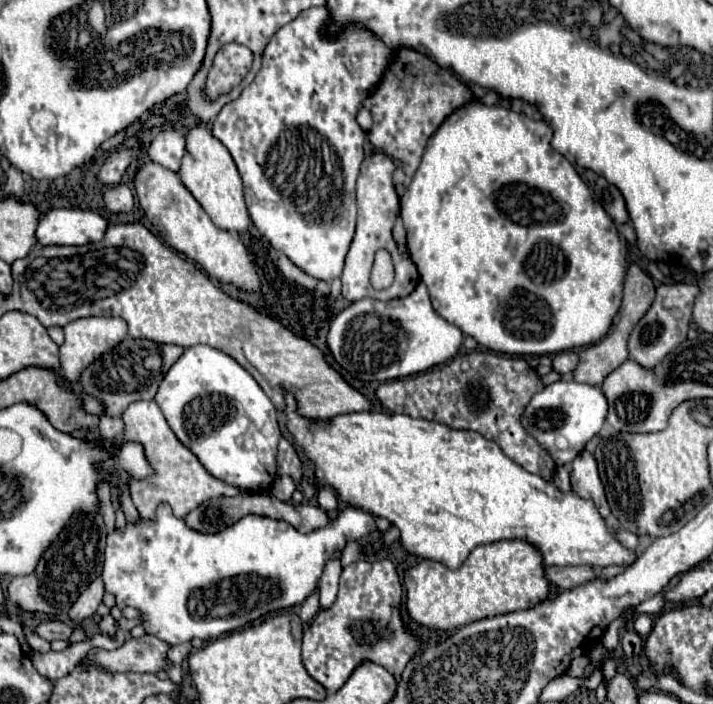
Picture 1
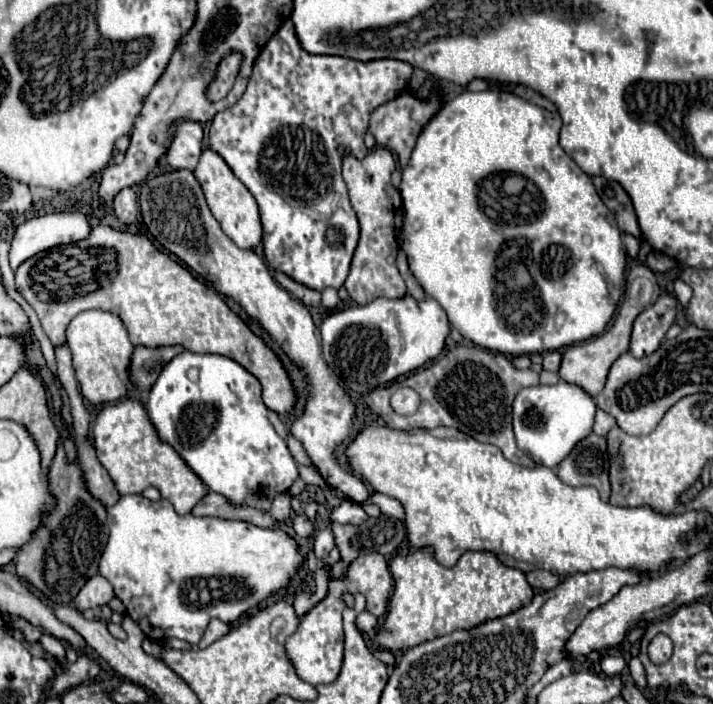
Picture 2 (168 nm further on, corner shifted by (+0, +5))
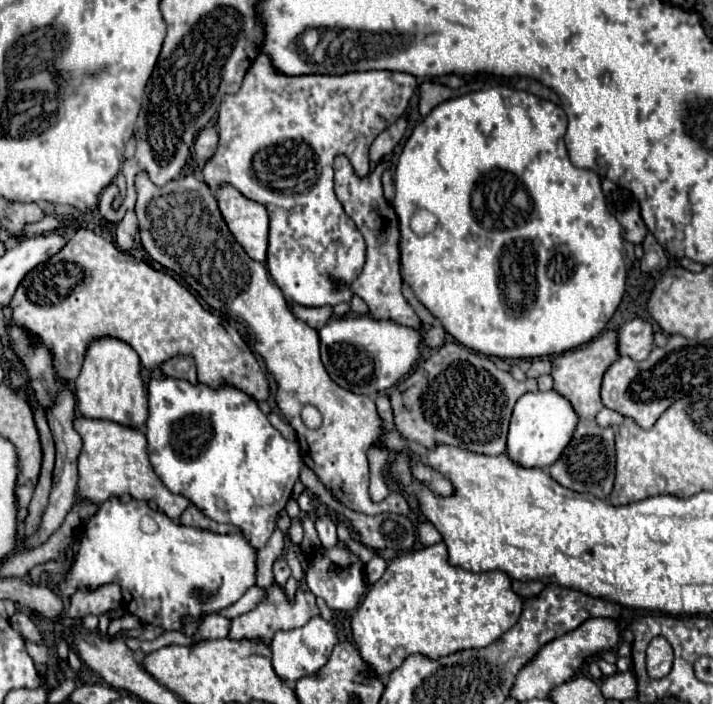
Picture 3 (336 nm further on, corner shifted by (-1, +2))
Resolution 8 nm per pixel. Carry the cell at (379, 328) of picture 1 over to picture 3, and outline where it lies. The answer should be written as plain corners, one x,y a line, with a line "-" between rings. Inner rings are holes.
345,315
345,317
333,317
323,329
319,329
319,337
321,337
321,361
331,379
343,389
349,389
353,393
375,395
393,387
403,375
411,371
411,367
421,357
421,345
425,335
421,329
397,325
391,319
373,319
371,315

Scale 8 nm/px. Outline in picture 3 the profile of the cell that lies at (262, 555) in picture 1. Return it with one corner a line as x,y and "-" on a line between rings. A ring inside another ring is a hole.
111,497
101,503
99,511
91,517
91,521
83,529
83,541
81,549
77,553
75,565
65,577
65,581
59,585
61,593
65,597
71,597
75,589
87,587
95,589
105,583
117,583
121,585
125,609
135,615
143,625
151,623
161,627
163,631
181,631
183,621
187,617
193,617
195,621
201,621
201,617
209,613
217,613
229,605
233,605
241,595
255,585
257,575
257,549
241,537
241,533
209,533
207,529
189,529
187,525
181,525
159,509
151,509
147,501
129,501
121,503
117,497
-
151,517
157,523
157,531
145,533
141,529
141,519

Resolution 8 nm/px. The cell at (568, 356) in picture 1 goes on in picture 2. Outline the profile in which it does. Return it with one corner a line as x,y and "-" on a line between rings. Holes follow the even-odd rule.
546,352
542,356
542,368
544,370
550,370
550,372
556,372
560,368
560,352

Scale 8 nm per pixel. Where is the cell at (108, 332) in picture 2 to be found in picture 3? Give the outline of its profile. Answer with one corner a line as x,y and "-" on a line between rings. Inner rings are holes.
95,337
89,341
81,373
75,381
77,407
85,417
109,419
121,425
143,427
147,421
147,395
141,377
141,359
135,349
117,337

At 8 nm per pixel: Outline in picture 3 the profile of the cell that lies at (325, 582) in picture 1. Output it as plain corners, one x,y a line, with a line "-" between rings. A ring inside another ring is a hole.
323,515
315,521
315,527
317,527
317,533
319,533
319,539
321,539
321,545
325,549
333,549
333,545
339,543
337,539
337,527
335,523
329,519
329,515

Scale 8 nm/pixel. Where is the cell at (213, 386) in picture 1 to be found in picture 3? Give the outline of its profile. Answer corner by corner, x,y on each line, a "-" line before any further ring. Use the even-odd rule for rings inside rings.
153,377
147,397
147,451
151,465
163,479
165,487
191,499
207,517
215,519
217,523
237,525
255,549
265,547
275,529
275,517
281,509
285,509
285,503
293,495
293,485
299,479
303,461
297,441
283,439
261,413
257,401
227,383
223,383
219,389
213,389
205,383
193,385
185,379

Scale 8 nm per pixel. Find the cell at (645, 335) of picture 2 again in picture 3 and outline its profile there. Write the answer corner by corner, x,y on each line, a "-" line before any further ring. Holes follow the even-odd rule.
635,317
619,327
619,353
635,361
643,361
653,349
653,325

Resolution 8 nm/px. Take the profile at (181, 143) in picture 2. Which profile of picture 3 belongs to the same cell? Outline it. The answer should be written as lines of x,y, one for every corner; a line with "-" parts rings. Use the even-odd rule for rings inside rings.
205,127
197,133
193,149
195,149
195,157
199,161
207,161
209,157
213,157
217,147
217,129
215,127

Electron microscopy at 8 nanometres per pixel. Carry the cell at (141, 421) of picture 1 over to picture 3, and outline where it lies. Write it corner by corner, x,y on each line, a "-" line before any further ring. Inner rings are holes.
77,417
75,429
83,439
83,449
79,455
81,489
77,499
87,497
93,503
103,503
113,495
119,497
123,493
129,493
135,499
157,501
159,509
165,511
173,521
177,521
177,517
181,517
181,513
191,505
187,497
169,493
169,489
165,489
161,477
155,473
155,469
149,463
147,439
141,429
127,427
107,419
87,419
87,417

